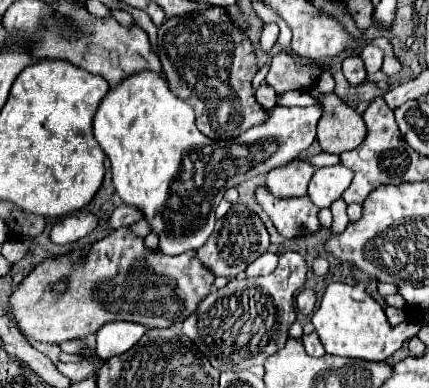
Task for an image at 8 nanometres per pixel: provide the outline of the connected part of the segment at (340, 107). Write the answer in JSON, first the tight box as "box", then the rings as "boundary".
{"box":[314,90,366,154],"boundary":[[[314,90],[314,96],[320,98],[324,106],[316,134],[320,148],[330,154],[342,154],[346,150],[358,148],[366,136],[366,126],[362,116],[356,114],[336,94],[322,96]]]}

